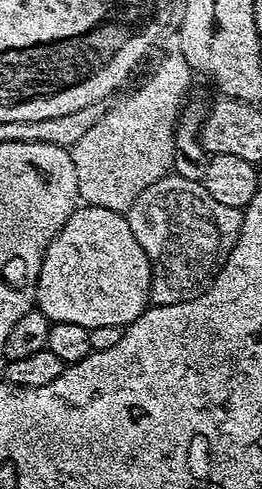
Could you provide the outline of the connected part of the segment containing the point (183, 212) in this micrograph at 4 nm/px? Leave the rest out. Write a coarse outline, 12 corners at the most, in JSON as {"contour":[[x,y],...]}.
{"contour":[[172,173],[127,218],[149,298],[211,286],[245,220]]}

